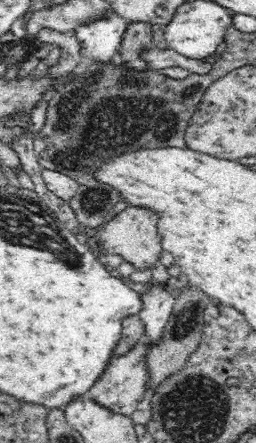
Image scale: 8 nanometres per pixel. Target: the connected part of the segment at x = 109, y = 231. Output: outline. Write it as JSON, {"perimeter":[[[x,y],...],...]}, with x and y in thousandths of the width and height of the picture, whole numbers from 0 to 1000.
{"perimeter":[[[488,470],[426,501],[395,508],[375,526],[387,560],[422,573],[465,573],[488,591],[516,596],[535,612],[602,605],[629,578],[633,549],[613,519],[621,490],[574,470]]]}

